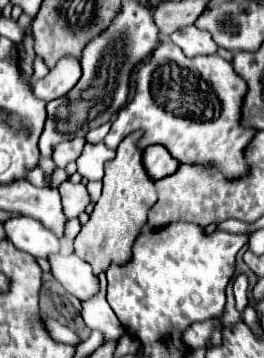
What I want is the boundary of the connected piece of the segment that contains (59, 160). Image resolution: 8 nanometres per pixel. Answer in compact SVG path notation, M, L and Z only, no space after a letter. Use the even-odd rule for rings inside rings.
M79 135L79 137L73 137L73 139L69 139L69 141L59 143L59 145L55 147L55 151L53 151L53 161L57 163L57 167L61 167L61 169L63 169L67 163L75 161L75 159L81 155L81 151L83 151L85 143L87 143L87 139L85 139L83 135Z

